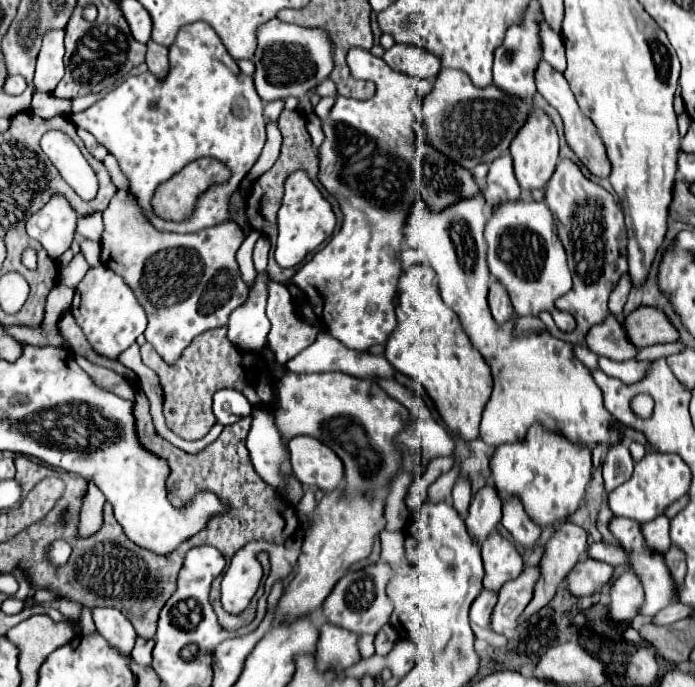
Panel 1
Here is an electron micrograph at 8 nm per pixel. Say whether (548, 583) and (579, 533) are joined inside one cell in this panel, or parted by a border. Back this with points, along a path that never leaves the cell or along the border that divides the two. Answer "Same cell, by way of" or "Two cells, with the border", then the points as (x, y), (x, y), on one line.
Same cell, by way of (560, 571), (577, 533)

